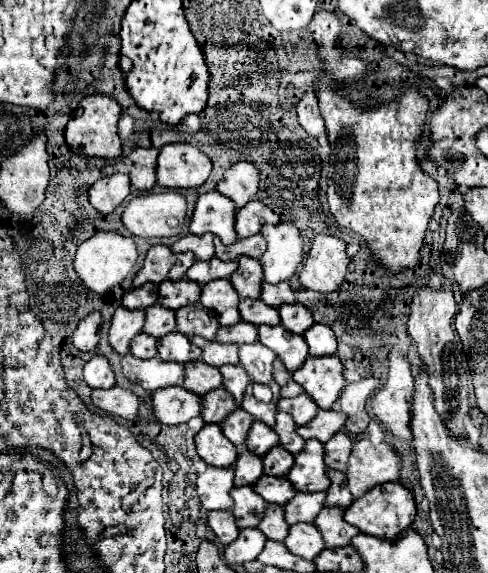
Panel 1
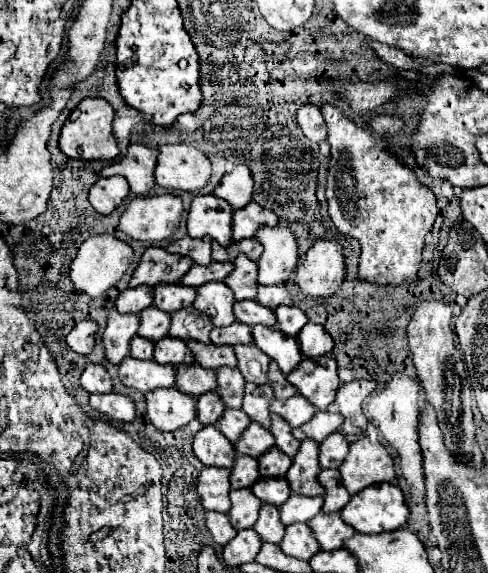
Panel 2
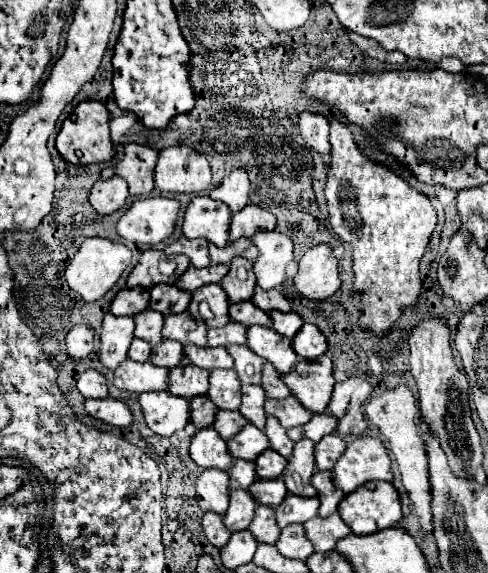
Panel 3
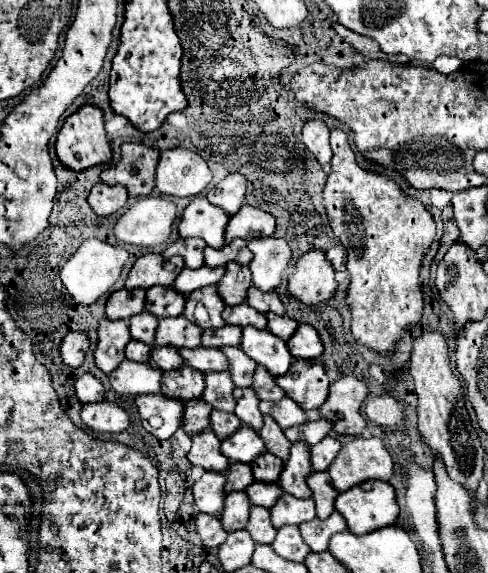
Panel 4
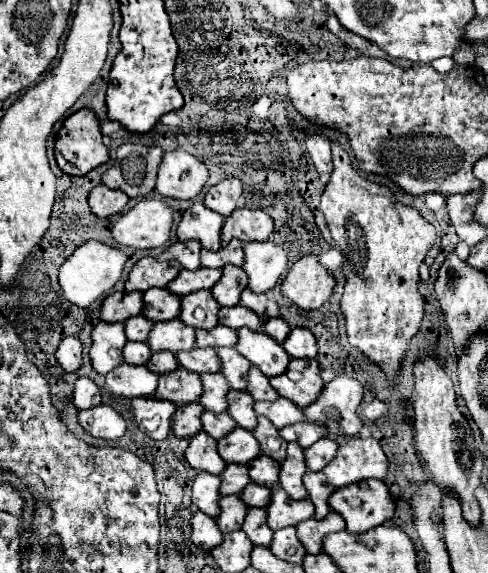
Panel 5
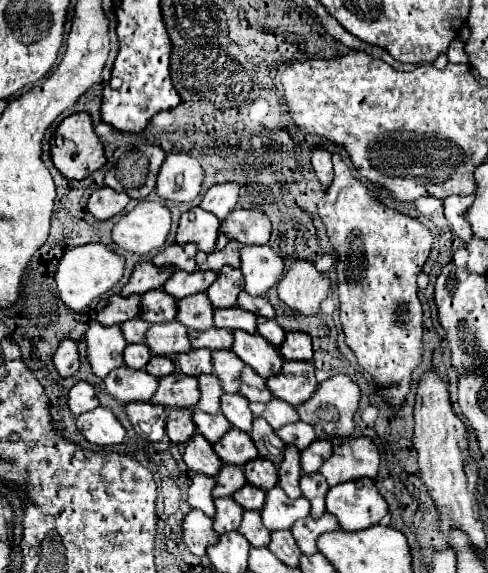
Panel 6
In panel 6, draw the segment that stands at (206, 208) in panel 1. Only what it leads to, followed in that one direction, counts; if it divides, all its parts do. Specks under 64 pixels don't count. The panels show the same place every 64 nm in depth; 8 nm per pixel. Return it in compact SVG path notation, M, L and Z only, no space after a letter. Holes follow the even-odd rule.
M194 206L180 218L176 242L178 244L194 242L202 252L212 252L216 250L218 232L220 232L220 220L210 212L204 212L200 206Z

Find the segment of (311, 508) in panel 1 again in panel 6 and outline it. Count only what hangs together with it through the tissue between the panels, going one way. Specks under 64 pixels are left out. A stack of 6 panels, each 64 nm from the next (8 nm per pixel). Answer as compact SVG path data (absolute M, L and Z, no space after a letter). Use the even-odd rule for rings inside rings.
M280 486L266 492L266 504L262 508L262 522L270 532L288 530L296 520L310 516L310 504L306 498L288 498Z

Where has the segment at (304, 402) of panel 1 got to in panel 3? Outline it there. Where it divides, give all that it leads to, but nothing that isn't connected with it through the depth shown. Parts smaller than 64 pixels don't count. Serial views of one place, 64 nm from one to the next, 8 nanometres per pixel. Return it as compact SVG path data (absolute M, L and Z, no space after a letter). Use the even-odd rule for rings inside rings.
M288 396L284 400L270 398L264 408L266 408L266 414L276 416L284 428L304 426L312 418L312 412L308 412L294 396Z

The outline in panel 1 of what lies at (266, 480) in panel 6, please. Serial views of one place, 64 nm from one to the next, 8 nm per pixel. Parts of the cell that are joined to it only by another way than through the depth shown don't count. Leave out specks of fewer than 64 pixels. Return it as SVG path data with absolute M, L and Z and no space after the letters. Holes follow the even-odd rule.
M274 446L264 456L264 474L286 476L292 468L292 460L294 460L294 456L288 450L284 450L282 446Z

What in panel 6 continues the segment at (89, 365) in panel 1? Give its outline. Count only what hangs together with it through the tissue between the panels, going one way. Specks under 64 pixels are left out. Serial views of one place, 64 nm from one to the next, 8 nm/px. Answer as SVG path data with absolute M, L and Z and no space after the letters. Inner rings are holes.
M84 380L78 382L68 394L68 404L70 404L70 410L74 416L80 416L82 412L94 410L98 406L98 396L96 396L94 386Z

